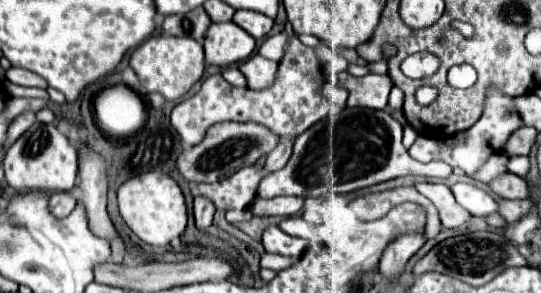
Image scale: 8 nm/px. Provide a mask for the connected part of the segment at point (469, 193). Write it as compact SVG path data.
M455 183L451 187L451 191L453 191L457 203L475 217L485 217L485 215L493 213L497 207L497 201L489 191L479 189L471 183Z

